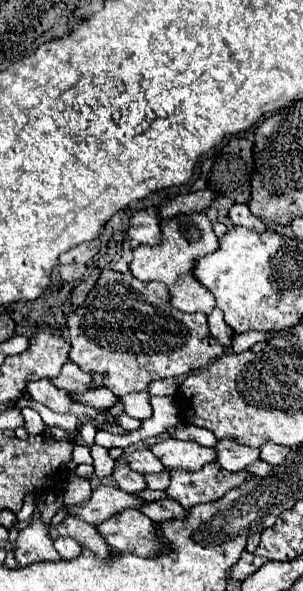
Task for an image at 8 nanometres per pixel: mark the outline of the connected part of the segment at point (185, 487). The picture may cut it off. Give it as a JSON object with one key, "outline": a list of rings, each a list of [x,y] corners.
{"outline":[[[207,463],[203,469],[191,473],[181,469],[171,469],[169,475],[171,483],[165,489],[165,493],[185,509],[191,509],[193,505],[199,503],[217,501],[227,491],[241,487],[243,481],[251,477],[247,471],[229,473],[221,469],[217,463]]]}

